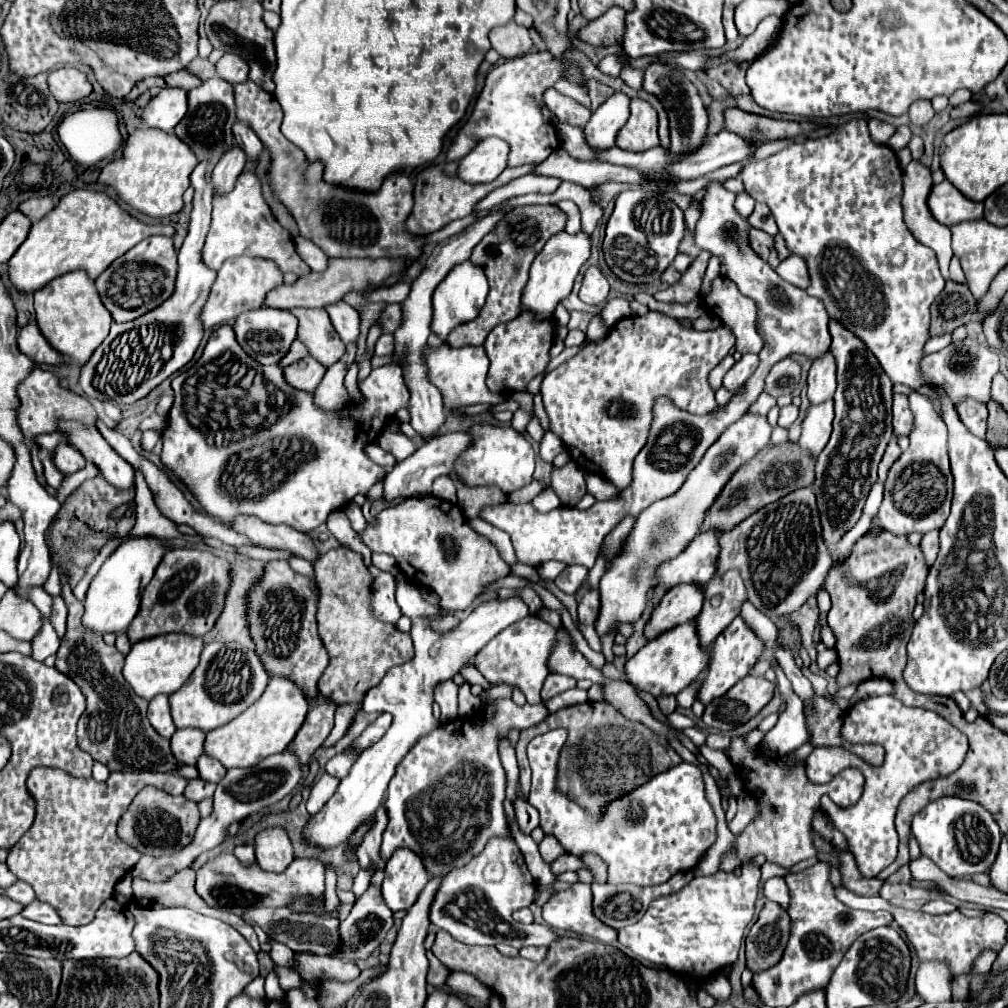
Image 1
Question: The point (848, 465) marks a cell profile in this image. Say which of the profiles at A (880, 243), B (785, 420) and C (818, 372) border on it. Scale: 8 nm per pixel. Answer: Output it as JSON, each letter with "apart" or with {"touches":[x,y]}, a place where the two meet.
{"A":{"touches":[865,346]},"B":"apart","C":{"touches":[835,372]}}

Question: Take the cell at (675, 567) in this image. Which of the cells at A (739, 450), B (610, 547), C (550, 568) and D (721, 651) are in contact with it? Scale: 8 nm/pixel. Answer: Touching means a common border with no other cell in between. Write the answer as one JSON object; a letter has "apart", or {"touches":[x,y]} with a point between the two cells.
{"A":{"touches":[675,557]},"B":"apart","C":"apart","D":"apart"}

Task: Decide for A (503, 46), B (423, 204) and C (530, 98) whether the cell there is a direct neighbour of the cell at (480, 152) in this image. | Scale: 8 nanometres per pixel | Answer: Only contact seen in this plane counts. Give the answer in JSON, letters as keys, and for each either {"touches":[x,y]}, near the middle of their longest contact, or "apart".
{"A":"apart","B":{"touches":[476,183]},"C":{"touches":[488,138]}}

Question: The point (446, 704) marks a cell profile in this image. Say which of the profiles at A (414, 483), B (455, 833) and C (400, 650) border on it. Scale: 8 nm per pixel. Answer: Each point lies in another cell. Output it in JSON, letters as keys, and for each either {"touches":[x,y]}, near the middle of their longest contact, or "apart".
{"A":"apart","B":{"touches":[448,721]},"C":"apart"}

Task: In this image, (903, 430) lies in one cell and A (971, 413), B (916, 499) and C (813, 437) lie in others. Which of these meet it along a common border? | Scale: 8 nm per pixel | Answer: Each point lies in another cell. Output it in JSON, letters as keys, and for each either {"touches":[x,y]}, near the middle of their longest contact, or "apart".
{"A":"apart","B":{"touches":[913,414]},"C":"apart"}

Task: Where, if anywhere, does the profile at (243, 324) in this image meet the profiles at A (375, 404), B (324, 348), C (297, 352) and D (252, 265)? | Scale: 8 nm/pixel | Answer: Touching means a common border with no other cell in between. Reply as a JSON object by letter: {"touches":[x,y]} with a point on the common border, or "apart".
{"A":{"touches":[247,353]},"B":{"touches":[297,320]},"C":{"touches":[288,352]},"D":{"touches":[249,310]}}

